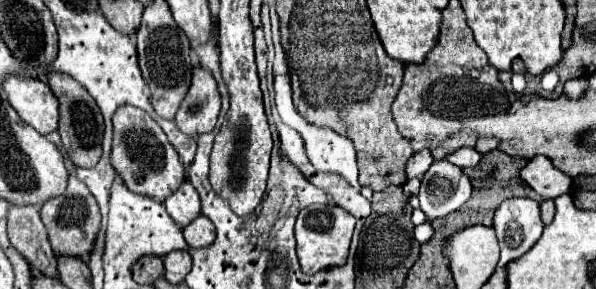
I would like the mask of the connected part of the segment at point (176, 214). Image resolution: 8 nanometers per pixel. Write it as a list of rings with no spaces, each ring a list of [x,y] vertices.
[[[185,180],[179,186],[179,190],[175,194],[171,194],[163,204],[165,204],[169,216],[179,226],[187,226],[193,218],[197,218],[201,214],[199,194],[197,194],[197,190],[193,188],[193,184],[189,180]]]

